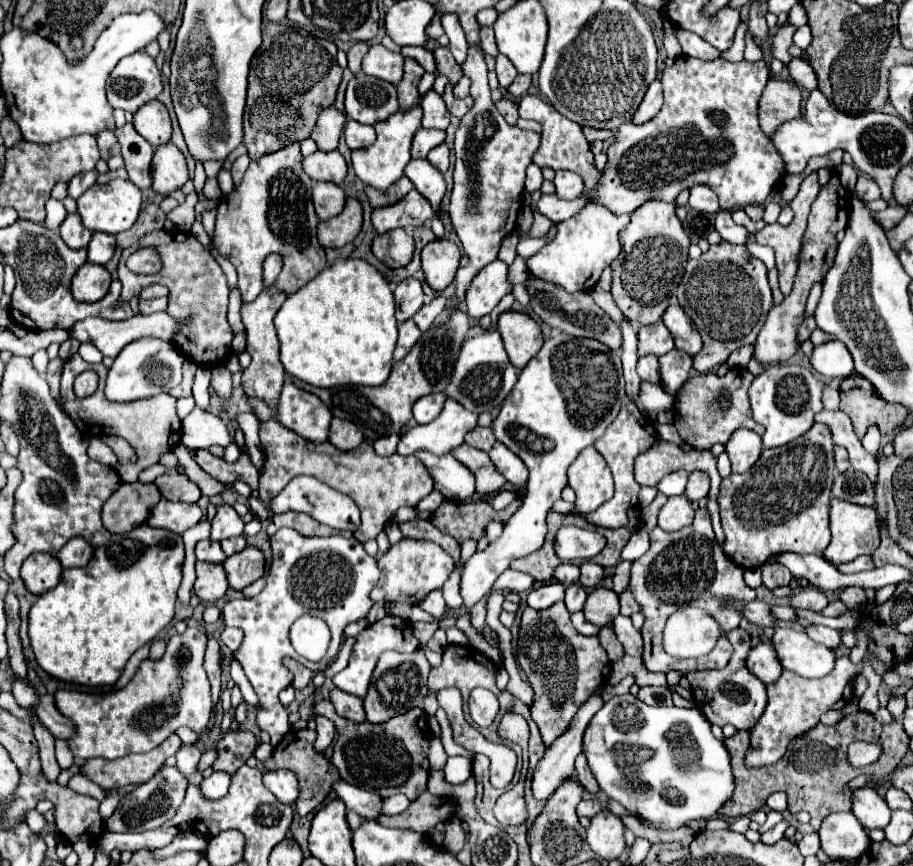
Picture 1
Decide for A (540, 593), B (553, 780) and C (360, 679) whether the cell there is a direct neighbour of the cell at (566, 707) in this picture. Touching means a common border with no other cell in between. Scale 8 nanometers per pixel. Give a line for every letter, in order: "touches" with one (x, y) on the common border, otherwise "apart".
A: touches (546, 608)
B: touches (570, 722)
C: apart

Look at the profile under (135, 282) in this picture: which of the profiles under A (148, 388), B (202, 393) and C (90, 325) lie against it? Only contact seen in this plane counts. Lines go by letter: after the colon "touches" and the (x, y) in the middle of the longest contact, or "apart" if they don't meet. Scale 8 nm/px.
A: touches (179, 349)
B: touches (205, 366)
C: touches (176, 321)

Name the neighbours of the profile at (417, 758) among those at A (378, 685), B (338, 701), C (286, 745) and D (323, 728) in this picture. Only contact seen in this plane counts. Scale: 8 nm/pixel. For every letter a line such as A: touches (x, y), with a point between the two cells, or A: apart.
A: touches (393, 717)
B: touches (343, 717)
C: touches (335, 770)
D: touches (335, 727)

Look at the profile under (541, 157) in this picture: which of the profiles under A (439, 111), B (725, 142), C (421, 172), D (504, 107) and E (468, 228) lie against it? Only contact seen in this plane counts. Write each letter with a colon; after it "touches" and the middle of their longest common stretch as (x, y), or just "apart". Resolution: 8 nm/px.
A: apart
B: touches (597, 183)
C: apart
D: touches (517, 109)
E: touches (537, 147)

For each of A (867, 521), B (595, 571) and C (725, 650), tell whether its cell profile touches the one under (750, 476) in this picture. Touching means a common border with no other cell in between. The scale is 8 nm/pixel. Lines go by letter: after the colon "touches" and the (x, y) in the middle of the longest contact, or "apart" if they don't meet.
A: touches (829, 527)
B: apart
C: touches (730, 558)

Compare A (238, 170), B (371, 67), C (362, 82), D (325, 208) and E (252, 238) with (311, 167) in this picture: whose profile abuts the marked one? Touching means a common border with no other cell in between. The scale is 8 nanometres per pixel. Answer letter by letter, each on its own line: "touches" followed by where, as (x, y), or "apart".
A: apart
B: apart
C: apart
D: touches (328, 181)
E: touches (305, 171)

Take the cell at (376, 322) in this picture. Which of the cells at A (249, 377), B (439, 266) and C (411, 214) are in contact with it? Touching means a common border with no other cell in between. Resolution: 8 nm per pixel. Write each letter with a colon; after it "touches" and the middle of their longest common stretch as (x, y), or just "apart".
A: touches (278, 339)
B: apart
C: apart

